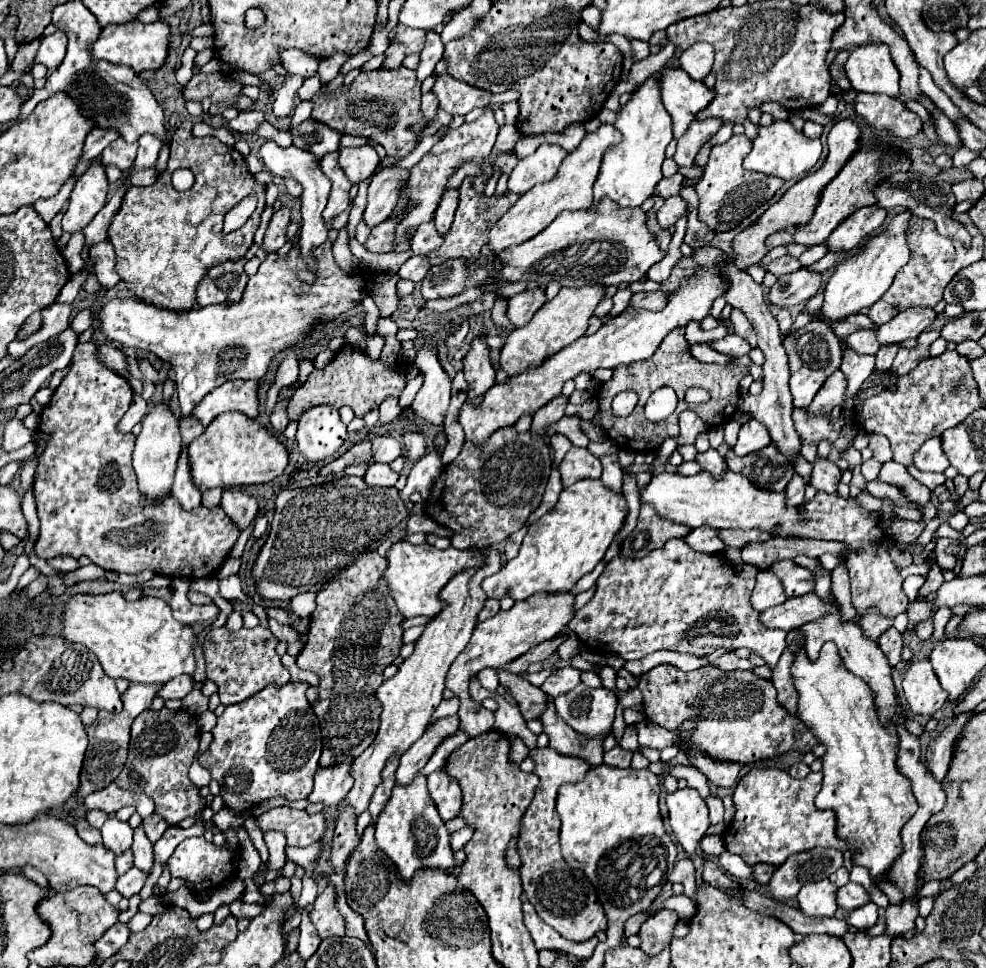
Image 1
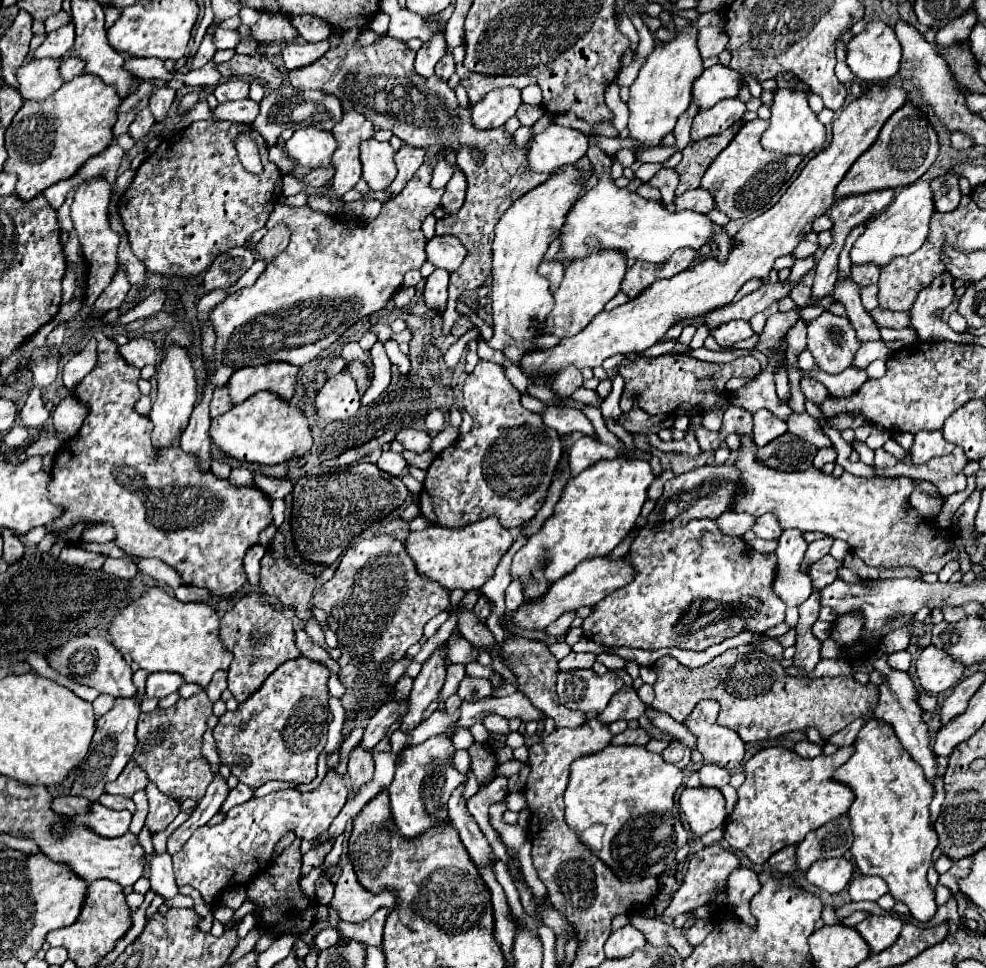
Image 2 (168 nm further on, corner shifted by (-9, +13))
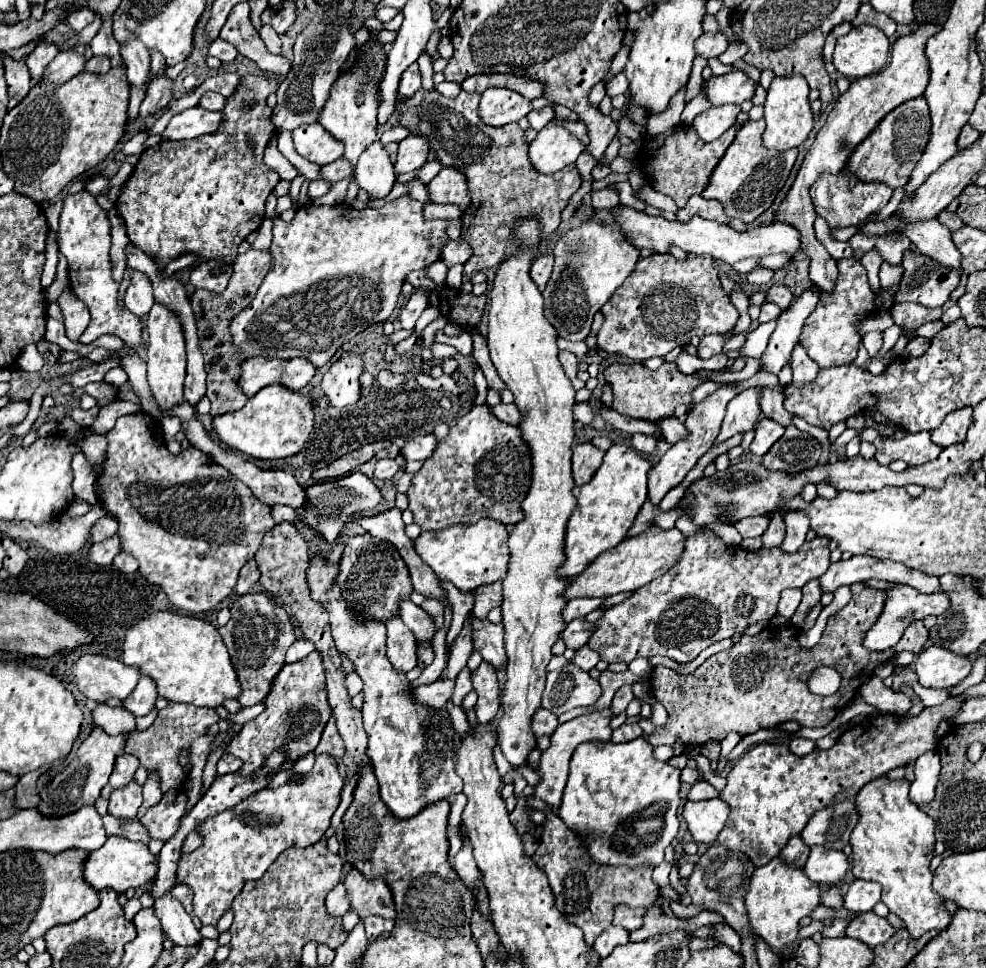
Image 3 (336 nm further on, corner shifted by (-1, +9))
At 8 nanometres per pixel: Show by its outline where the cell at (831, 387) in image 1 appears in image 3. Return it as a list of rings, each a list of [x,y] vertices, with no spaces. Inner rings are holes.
[[[879,331],[867,333],[867,335],[863,337],[863,345],[865,345],[867,353],[869,353],[871,357],[875,357],[875,355],[879,353],[879,349],[881,349],[881,333],[879,333]]]

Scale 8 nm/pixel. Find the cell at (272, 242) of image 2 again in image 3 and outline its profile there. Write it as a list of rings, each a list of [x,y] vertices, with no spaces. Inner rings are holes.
[[[249,249],[245,255],[239,255],[235,259],[235,271],[231,275],[231,283],[223,293],[211,293],[211,291],[195,291],[191,295],[193,313],[197,319],[199,329],[199,347],[205,357],[205,369],[207,369],[207,397],[211,401],[211,415],[223,415],[229,411],[237,411],[247,403],[247,397],[237,387],[239,379],[239,363],[231,363],[231,339],[227,331],[227,323],[231,321],[231,315],[239,313],[255,295],[259,289],[263,277],[271,269],[271,253],[261,249]]]

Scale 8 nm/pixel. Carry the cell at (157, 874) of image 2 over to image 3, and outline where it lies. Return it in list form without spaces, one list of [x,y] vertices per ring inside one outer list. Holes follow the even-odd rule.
[[[171,891],[155,899],[153,909],[163,925],[163,931],[175,945],[197,945],[201,941],[201,935],[193,925],[191,917],[183,909],[183,905],[171,895]]]

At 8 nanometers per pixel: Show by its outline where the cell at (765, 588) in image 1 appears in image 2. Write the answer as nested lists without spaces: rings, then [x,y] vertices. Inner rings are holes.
[[[785,529],[779,537],[777,555],[777,579],[775,591],[781,595],[787,607],[799,607],[813,591],[811,579],[807,573],[799,571],[807,549],[807,541],[803,539],[801,531]]]

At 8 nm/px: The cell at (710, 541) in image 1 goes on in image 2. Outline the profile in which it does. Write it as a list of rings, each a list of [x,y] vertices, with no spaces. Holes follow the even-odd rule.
[[[729,511],[729,513],[723,513],[715,523],[719,525],[719,529],[721,529],[725,535],[741,537],[745,531],[749,531],[749,529],[755,525],[755,519],[757,519],[757,517],[747,515],[747,513]]]

